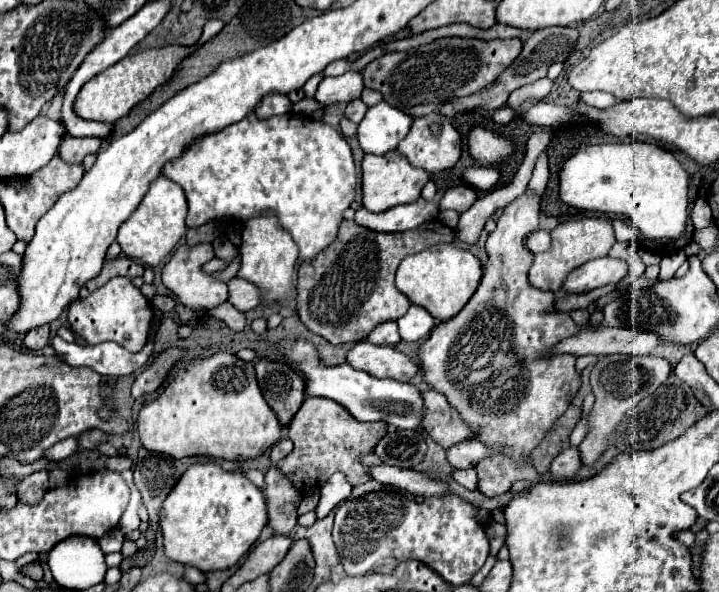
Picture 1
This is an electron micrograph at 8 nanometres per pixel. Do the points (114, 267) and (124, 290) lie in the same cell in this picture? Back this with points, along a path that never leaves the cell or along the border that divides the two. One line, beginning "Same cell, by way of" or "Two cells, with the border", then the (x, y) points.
Two cells, with the border (79, 298), (85, 299), (90, 293), (94, 292), (94, 289), (105, 285), (114, 277), (122, 276), (134, 281)

